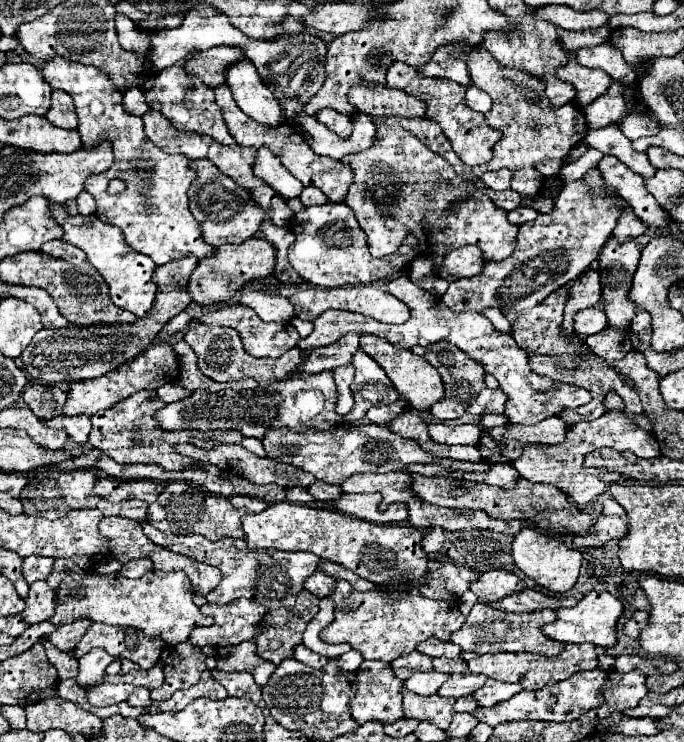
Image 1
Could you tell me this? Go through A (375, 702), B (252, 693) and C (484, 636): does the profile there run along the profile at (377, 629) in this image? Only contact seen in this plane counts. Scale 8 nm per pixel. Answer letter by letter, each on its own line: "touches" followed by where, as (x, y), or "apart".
A: touches (378, 659)
B: apart
C: touches (457, 629)

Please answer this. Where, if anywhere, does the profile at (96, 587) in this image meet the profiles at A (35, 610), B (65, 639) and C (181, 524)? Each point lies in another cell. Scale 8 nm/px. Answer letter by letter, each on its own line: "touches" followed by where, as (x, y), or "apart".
A: touches (55, 607)
B: touches (77, 619)
C: apart

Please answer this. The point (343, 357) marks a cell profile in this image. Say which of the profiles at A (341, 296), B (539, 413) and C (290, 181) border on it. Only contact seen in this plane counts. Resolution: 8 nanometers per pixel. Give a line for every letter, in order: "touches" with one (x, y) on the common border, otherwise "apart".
A: apart
B: touches (336, 340)
C: apart

